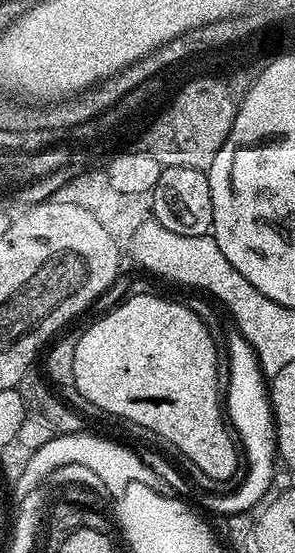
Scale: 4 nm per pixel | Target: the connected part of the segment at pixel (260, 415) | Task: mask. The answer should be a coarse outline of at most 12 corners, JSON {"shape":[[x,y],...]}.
{"shape":[[230,332],[224,407],[248,473],[205,507],[249,512],[278,471],[270,391],[256,351]]}

